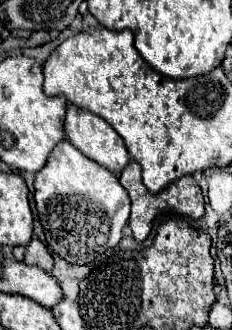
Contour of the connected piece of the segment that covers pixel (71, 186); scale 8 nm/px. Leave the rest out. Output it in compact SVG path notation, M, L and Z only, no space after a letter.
M61 140L45 168L35 174L35 206L49 248L71 264L89 264L99 254L115 248L129 220L129 196L119 178L91 158L83 156L69 140Z

